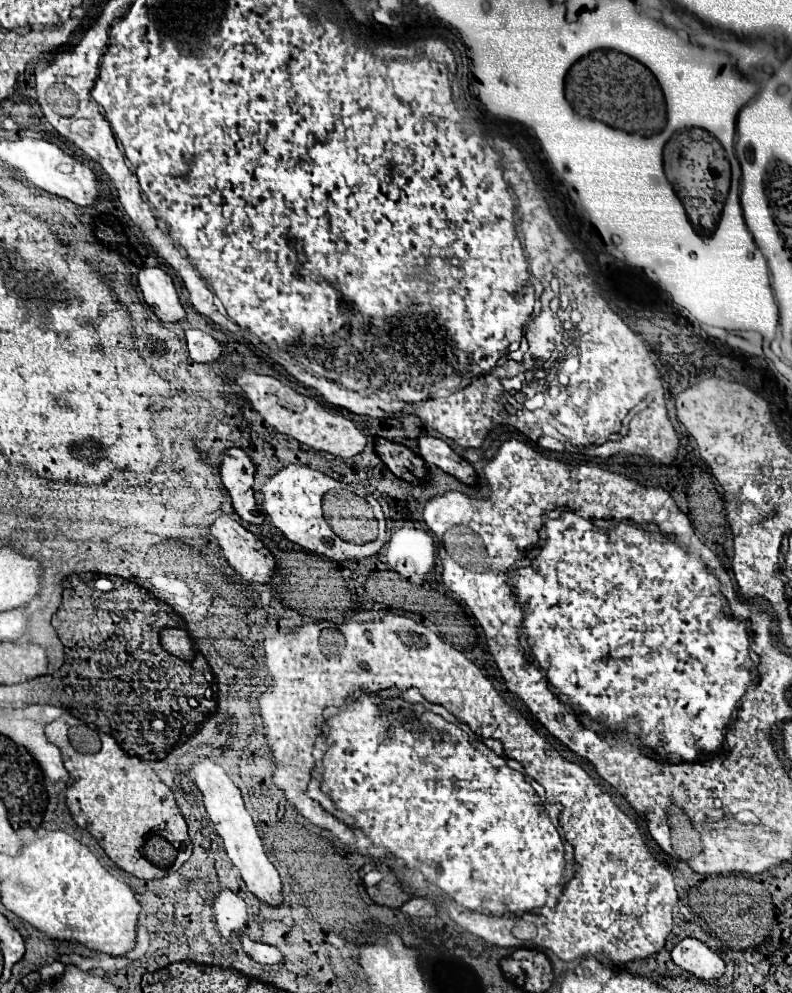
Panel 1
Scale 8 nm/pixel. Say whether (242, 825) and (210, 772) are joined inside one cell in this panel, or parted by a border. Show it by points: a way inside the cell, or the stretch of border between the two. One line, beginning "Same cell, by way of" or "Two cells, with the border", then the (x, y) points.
Same cell, by way of (222, 799)

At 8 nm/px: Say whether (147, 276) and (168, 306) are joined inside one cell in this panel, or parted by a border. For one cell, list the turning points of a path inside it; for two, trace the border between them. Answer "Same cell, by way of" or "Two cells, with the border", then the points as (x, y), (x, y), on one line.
Same cell, by way of (159, 288)

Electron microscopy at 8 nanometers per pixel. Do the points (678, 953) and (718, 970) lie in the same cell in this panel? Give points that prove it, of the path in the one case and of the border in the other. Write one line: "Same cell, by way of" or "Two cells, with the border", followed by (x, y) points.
Same cell, by way of (680, 960)

